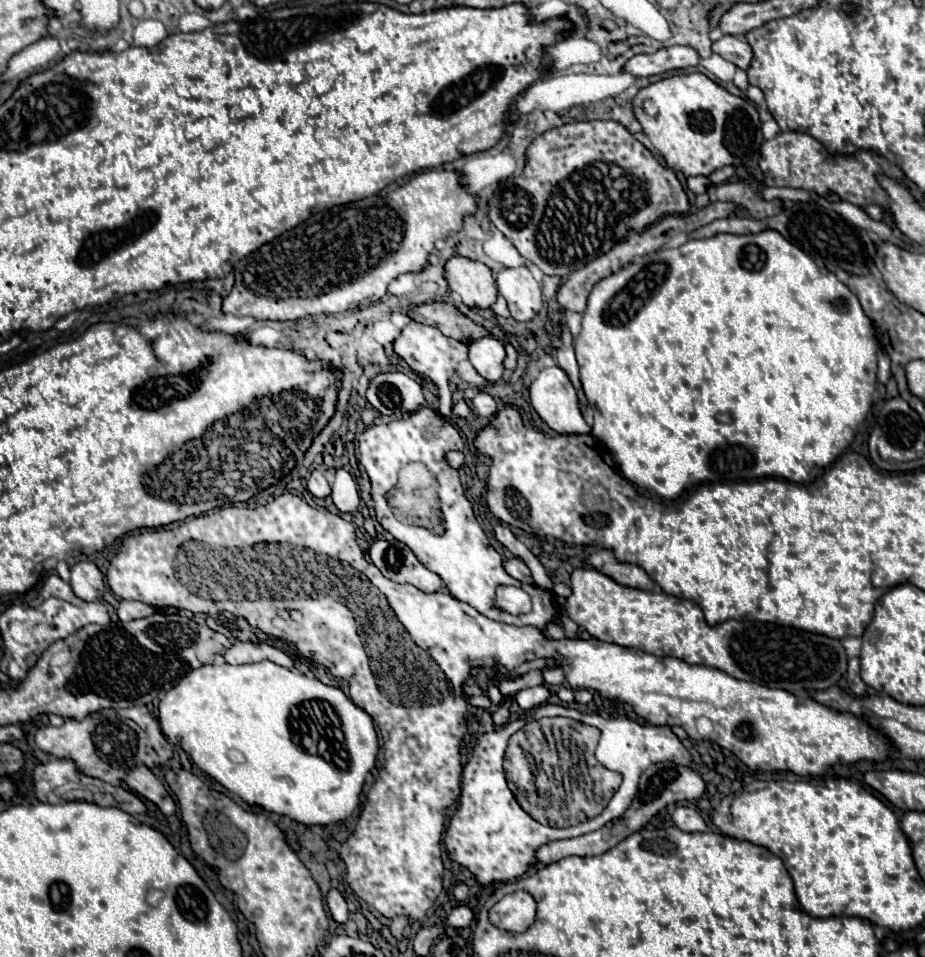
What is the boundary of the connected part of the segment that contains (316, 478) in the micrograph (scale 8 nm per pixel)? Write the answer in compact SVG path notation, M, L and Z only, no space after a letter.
M312 471L312 473L310 473L308 491L310 491L316 499L326 499L326 497L330 497L330 493L332 493L330 483L324 479L324 475L322 475L320 471Z

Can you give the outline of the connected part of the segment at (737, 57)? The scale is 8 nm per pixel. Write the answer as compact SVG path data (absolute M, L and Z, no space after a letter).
M724 35L722 39L712 43L712 51L724 57L726 61L734 63L740 69L748 69L752 63L752 47L748 47L748 41L744 37Z

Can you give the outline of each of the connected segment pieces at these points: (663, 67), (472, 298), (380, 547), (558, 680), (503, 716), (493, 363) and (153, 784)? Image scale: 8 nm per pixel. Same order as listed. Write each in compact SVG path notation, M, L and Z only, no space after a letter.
M662 47L652 55L636 55L632 57L624 71L636 75L636 77L650 77L660 75L676 69L696 67L700 63L700 55L692 51L692 47Z
M452 257L446 263L446 279L464 305L474 309L490 309L498 299L498 287L492 271L478 261Z
M376 539L368 555L384 577L396 583L410 583L424 593L436 593L442 589L442 579L428 571L412 553L412 549L400 541Z
M558 664L549 666L542 671L544 682L549 685L561 685L565 681L565 675Z
M508 697L498 709L496 709L496 713L492 715L492 719L494 719L494 723L496 725L504 725L506 721L508 721L508 715L510 715L510 705L512 705L512 699Z
M484 337L480 341L470 343L468 359L486 381L500 381L504 367L500 357L500 343L496 343L494 337Z
M144 765L134 767L126 777L126 785L132 791L136 791L138 795L152 801L164 815L172 815L176 811L174 799L170 797L170 793L162 785L162 781L148 767L144 767Z

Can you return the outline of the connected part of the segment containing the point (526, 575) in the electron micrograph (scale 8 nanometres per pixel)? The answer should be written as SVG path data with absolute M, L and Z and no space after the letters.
M510 557L510 559L504 559L504 569L508 575L512 575L514 579L518 581L526 581L526 583L532 583L532 577L530 577L530 569L526 567L526 563L522 559L516 559L516 557Z

